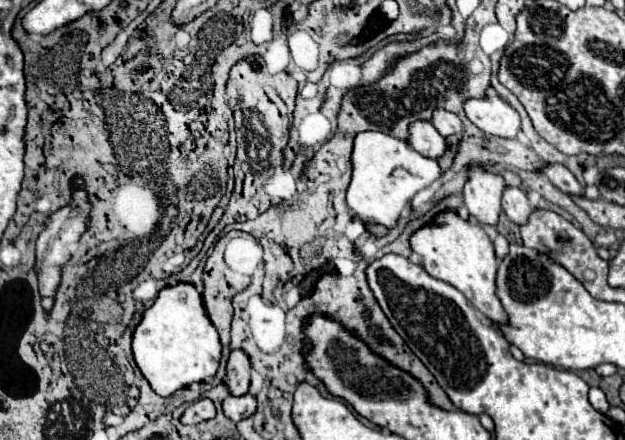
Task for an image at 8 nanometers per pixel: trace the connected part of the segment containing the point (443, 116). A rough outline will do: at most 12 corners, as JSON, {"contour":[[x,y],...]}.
{"contour":[[434,111],[432,125],[442,137],[462,135],[464,125],[450,111]]}

